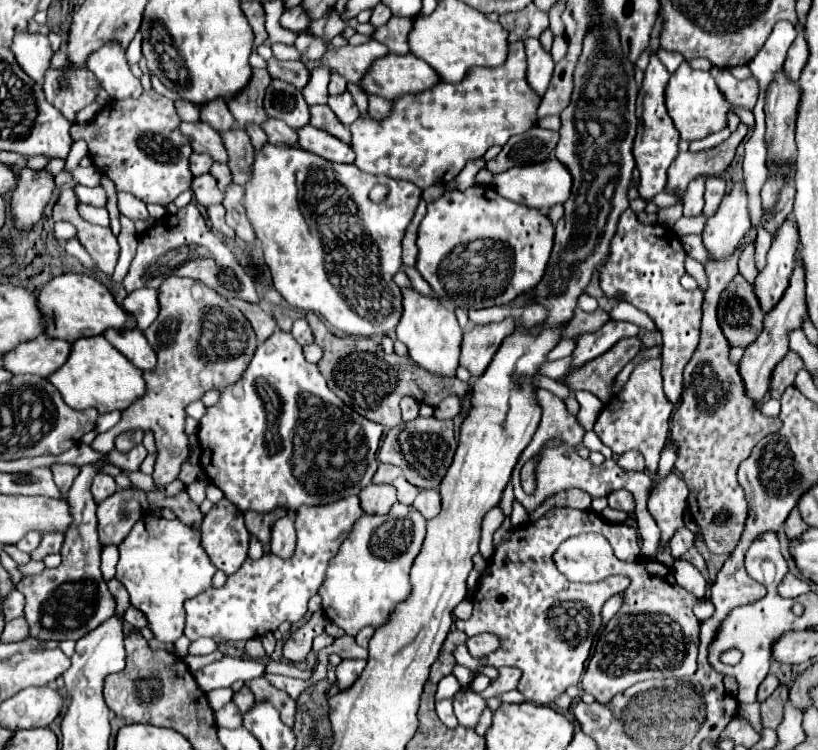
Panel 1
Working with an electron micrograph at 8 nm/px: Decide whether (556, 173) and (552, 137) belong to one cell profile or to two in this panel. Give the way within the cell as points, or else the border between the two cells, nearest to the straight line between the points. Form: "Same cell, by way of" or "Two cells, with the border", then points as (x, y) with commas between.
Two cells, with the border (494, 175), (506, 172), (506, 170), (510, 170), (510, 168), (513, 168), (514, 166), (535, 164), (538, 162), (546, 161), (548, 158), (554, 156)

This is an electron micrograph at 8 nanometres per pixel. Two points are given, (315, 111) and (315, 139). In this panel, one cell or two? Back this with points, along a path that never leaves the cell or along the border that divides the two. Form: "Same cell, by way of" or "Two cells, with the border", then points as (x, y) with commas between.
Two cells, with the border (310, 123), (314, 128), (324, 130), (324, 132), (332, 134), (338, 140), (351, 145)

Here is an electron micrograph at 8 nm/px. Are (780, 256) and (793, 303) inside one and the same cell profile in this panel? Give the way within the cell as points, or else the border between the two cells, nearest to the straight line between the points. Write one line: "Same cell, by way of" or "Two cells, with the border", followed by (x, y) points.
Two cells, with the border (765, 315), (769, 314), (776, 307), (779, 299), (782, 299), (784, 292), (786, 292), (790, 276), (795, 268), (795, 257), (798, 256)

